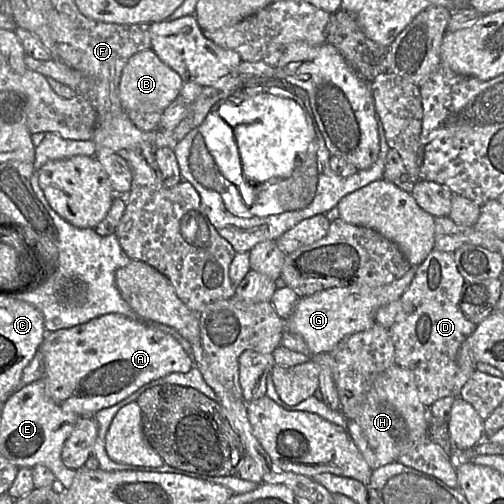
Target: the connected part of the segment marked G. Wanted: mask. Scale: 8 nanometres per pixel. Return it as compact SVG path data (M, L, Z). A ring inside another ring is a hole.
M412 266L402 278L383 286L352 285L301 297L286 321L285 328L302 336L311 354L330 353L349 335L370 329L376 323L377 310L400 299L410 286L416 271L417 266Z

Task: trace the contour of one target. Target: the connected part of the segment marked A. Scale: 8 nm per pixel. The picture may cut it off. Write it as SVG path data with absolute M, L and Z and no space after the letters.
M115 313L47 333L40 351L44 360L44 375L41 380L45 394L63 409L80 417L93 417L96 412L117 404L145 384L171 373L187 373L194 366L193 358L174 337Z

